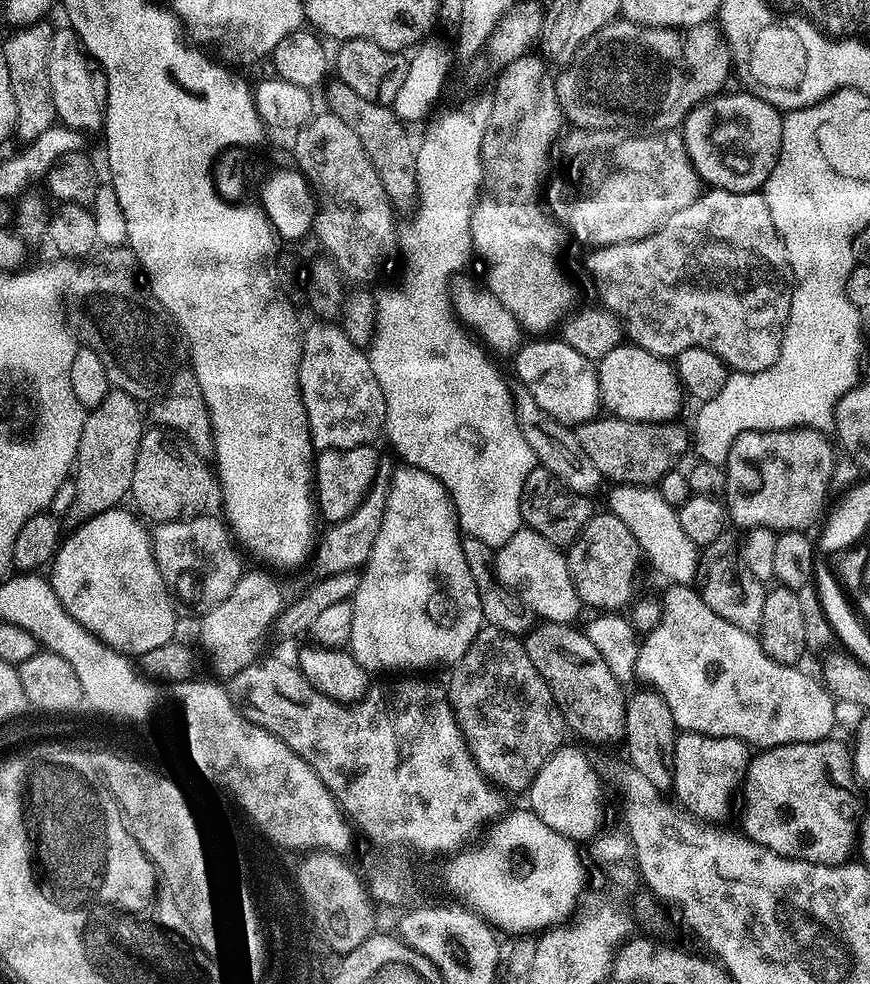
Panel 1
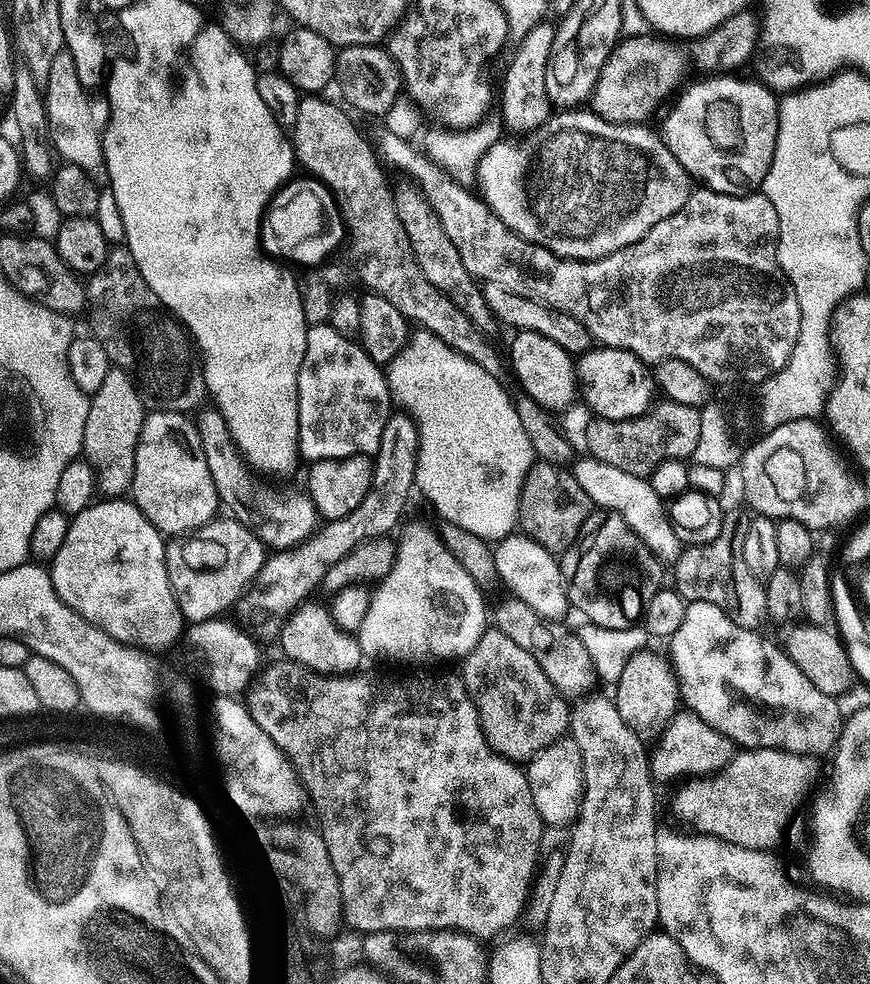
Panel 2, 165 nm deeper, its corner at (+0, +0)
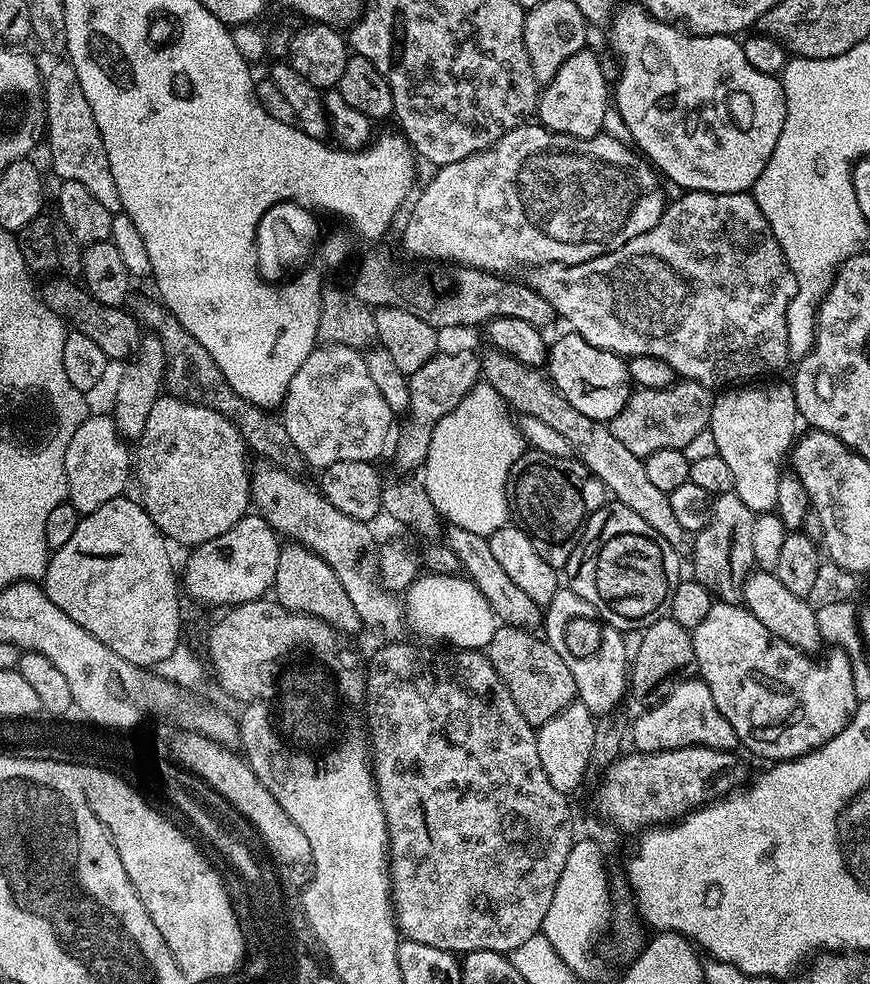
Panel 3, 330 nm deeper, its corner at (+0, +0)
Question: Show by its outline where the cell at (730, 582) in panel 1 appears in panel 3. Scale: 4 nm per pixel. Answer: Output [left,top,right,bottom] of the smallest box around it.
[691,491,757,604]

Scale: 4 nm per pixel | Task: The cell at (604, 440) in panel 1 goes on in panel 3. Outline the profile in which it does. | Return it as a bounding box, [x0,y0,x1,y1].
[610,379,713,458]

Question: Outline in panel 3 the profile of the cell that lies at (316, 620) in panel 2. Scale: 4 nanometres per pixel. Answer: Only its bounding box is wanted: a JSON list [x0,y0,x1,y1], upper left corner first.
[274,542,361,634]

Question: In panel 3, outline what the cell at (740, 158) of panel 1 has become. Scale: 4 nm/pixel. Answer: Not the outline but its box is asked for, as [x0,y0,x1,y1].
[611,3,786,194]

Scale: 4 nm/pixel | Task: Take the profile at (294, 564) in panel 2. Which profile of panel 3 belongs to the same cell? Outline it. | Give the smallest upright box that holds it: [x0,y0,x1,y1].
[396,351,482,469]

